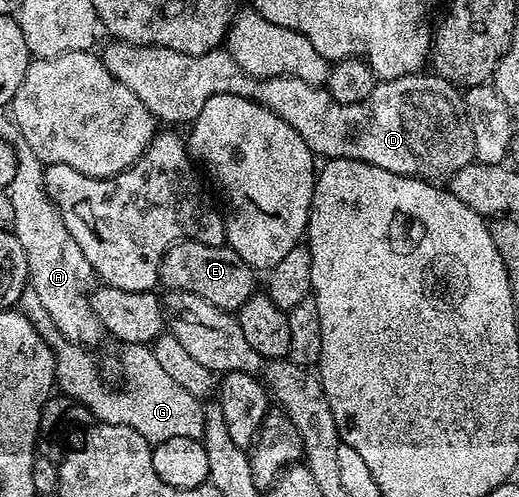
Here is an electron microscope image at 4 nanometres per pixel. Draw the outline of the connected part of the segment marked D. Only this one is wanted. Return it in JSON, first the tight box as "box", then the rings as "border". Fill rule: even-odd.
{"box":[102,40,476,180],"border":[[[119,40],[109,41],[109,46],[102,50],[102,57],[106,68],[146,108],[157,120],[164,122],[184,122],[190,124],[202,112],[206,100],[210,96],[242,96],[252,102],[262,104],[278,120],[286,120],[302,140],[311,148],[313,155],[321,159],[329,158],[353,158],[359,162],[365,162],[371,166],[382,168],[386,172],[405,174],[408,178],[423,178],[425,180],[447,180],[457,174],[462,168],[473,165],[476,158],[476,145],[474,144],[474,132],[466,112],[463,93],[452,83],[444,78],[439,78],[434,72],[421,72],[419,74],[407,74],[397,78],[385,78],[377,81],[374,92],[366,96],[358,104],[338,104],[334,96],[324,86],[306,84],[306,80],[298,80],[283,74],[273,78],[255,78],[242,68],[230,56],[227,49],[217,48],[205,54],[187,54],[186,52],[174,52],[174,48],[162,48],[161,46],[135,46],[129,42]]]}

